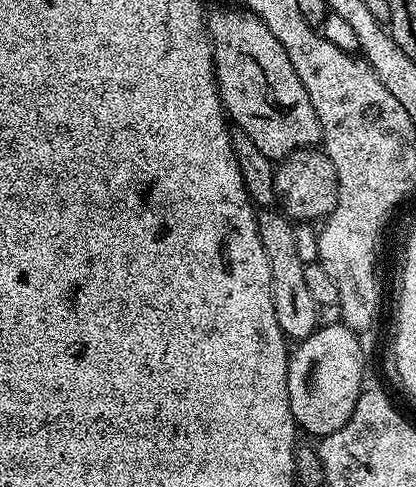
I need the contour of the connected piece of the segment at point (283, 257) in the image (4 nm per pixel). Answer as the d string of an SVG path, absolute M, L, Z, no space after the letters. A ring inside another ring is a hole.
M279 210L260 211L257 223L261 234L261 246L265 246L265 254L269 258L273 310L277 314L277 322L288 341L298 342L309 338L309 334L313 334L315 329L320 327L320 309L315 303L313 294L309 294L309 286L305 282L304 264L297 254L297 245L293 238L295 224Z

